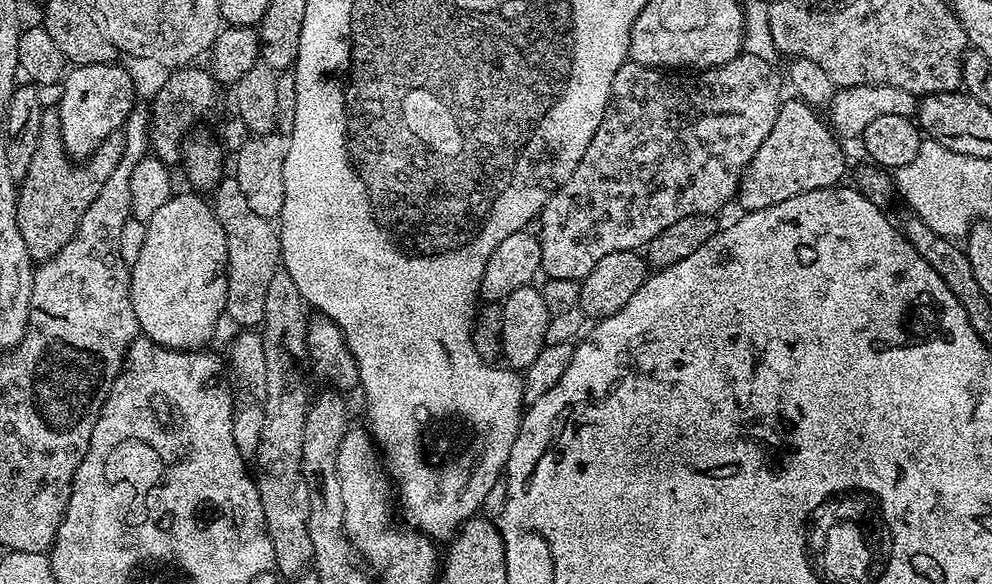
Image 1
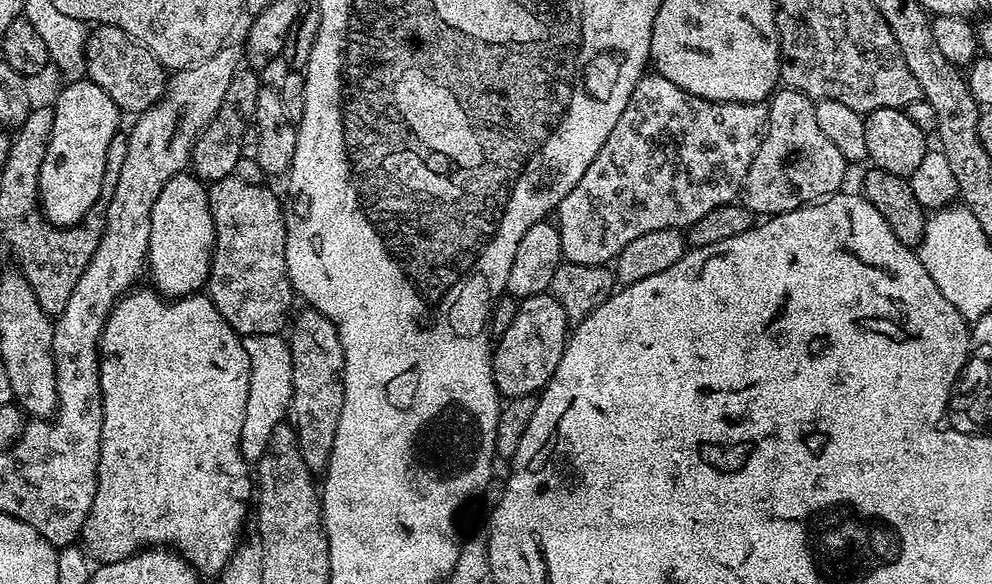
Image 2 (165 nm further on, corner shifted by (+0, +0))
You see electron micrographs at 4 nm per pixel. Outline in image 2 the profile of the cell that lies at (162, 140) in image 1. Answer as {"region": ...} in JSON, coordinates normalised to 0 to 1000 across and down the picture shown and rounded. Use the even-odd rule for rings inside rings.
{"region":[[[246,113],[239,122],[238,132],[232,140],[232,154],[228,154],[228,168],[220,188],[220,195],[202,224],[198,248],[194,252],[192,288],[203,310],[223,308],[237,296],[243,274],[242,245],[244,229],[252,217],[256,200],[256,182],[260,182],[260,161],[264,149],[259,125]]]}

